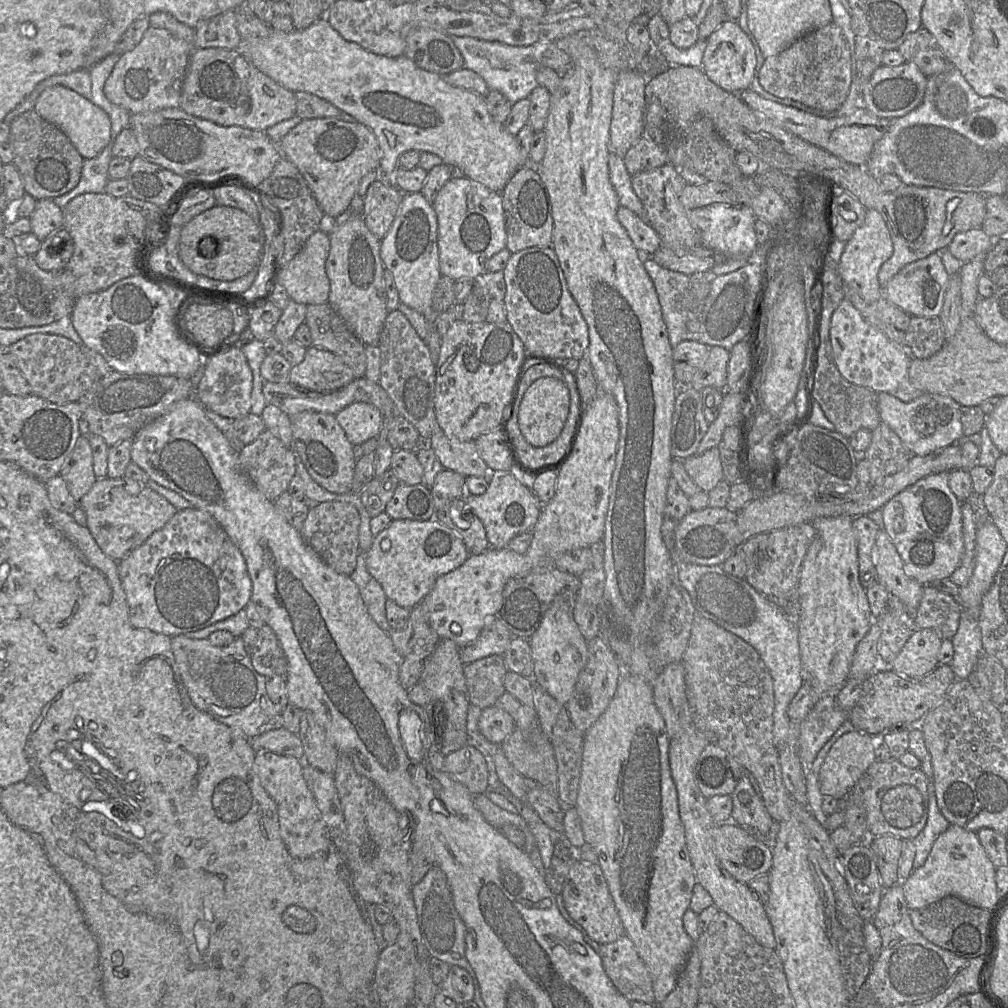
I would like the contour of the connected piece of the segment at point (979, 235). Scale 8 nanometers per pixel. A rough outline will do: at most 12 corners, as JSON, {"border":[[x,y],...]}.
{"border":[[982,228],[956,234],[948,249],[961,262],[986,255],[994,240]]}

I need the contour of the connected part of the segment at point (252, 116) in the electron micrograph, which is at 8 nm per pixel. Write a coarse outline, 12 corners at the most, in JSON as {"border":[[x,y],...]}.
{"border":[[194,48],[180,108],[265,131],[295,93],[241,49]]}

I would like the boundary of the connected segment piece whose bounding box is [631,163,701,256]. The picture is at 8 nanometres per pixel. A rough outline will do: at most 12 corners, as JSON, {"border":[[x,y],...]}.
{"border":[[667,163],[631,176],[648,223],[681,256],[701,244]]}

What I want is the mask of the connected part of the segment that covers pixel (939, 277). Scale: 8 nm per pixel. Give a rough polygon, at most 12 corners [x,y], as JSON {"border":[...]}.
{"border":[[937,252],[904,266],[883,295],[911,316],[940,315],[950,275]]}

